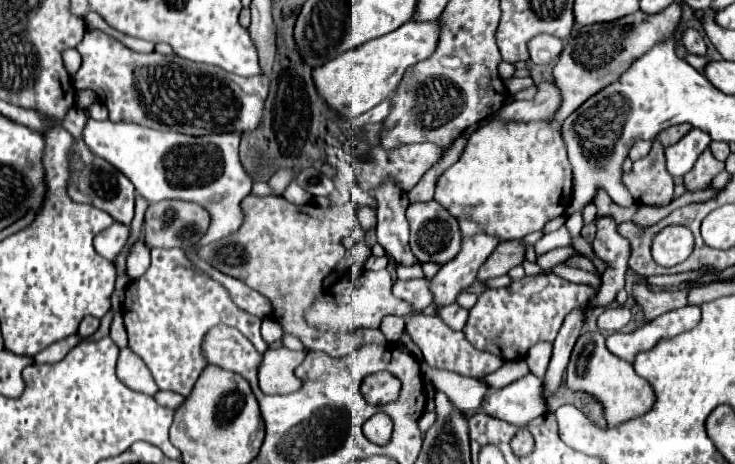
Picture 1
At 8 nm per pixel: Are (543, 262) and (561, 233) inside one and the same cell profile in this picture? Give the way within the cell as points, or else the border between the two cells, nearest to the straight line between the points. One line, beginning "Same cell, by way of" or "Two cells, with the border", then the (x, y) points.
Two cells, with the border (537, 256), (543, 256), (544, 254), (547, 254), (548, 252), (555, 250), (556, 248), (571, 245)

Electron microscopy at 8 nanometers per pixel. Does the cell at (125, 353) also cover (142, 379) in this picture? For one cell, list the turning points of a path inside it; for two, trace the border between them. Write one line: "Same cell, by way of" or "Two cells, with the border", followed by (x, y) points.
Same cell, by way of (130, 368)

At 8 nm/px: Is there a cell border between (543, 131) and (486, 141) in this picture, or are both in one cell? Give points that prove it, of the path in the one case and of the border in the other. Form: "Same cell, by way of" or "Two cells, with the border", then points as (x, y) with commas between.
Same cell, by way of (536, 126), (502, 139)

